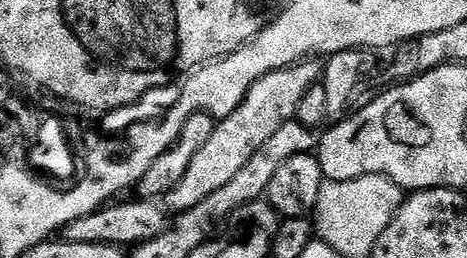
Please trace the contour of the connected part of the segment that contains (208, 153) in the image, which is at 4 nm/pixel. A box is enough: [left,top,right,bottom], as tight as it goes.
[164,60,323,212]

